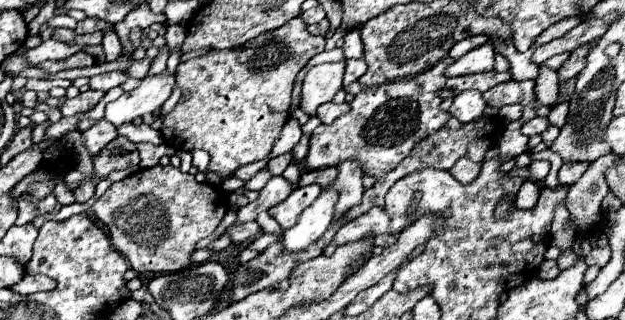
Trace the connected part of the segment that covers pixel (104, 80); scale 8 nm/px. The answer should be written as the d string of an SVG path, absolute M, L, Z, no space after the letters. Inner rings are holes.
M112 71L112 73L102 73L96 77L90 77L90 89L96 91L108 91L112 87L118 87L118 83L122 83L122 73L120 71Z

